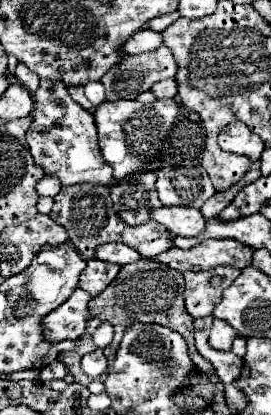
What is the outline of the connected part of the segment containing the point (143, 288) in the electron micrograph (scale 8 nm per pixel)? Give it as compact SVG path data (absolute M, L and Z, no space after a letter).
M156 260L132 262L128 266L122 266L116 280L104 292L100 292L96 298L92 298L92 324L98 326L102 322L112 322L116 328L116 326L128 324L128 320L140 320L140 322L156 322L156 324L168 326L170 330L176 330L186 338L188 352L190 352L190 358L196 364L196 368L200 368L200 372L204 372L204 376L208 376L208 374L214 376L214 368L196 352L194 326L192 326L192 318L188 316L188 312L184 308L182 292L184 292L182 272L172 270Z

